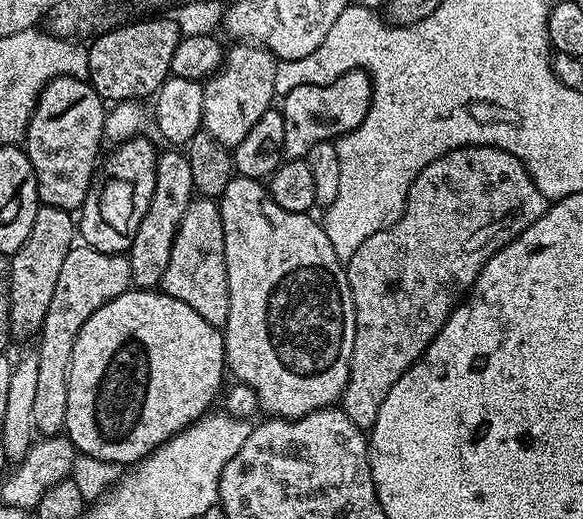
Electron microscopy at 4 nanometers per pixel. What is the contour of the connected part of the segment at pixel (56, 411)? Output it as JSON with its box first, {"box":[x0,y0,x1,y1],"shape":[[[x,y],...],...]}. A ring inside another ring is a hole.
{"box":[33,245,132,436],"shape":[[[86,245],[72,247],[70,253],[61,264],[61,273],[57,276],[57,289],[53,289],[53,297],[49,301],[49,313],[45,313],[43,328],[37,336],[39,351],[35,355],[38,368],[37,393],[34,395],[33,421],[36,432],[40,436],[57,435],[64,430],[65,405],[69,401],[69,365],[73,361],[73,345],[77,345],[77,333],[81,333],[81,325],[101,309],[109,301],[113,301],[121,293],[132,286],[131,260],[126,254],[110,255]]]}

